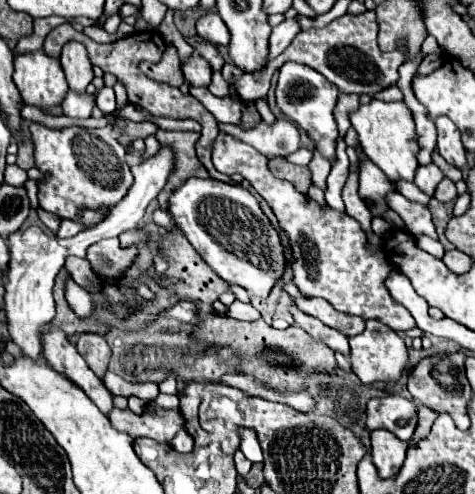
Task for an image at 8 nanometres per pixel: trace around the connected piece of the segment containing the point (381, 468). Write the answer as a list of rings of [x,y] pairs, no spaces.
[[[374,430],[370,434],[372,440],[372,462],[378,470],[380,478],[392,478],[392,474],[398,474],[402,468],[402,462],[406,458],[408,444],[398,440],[388,430]]]

